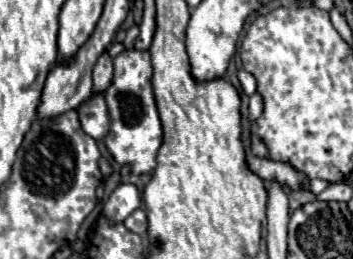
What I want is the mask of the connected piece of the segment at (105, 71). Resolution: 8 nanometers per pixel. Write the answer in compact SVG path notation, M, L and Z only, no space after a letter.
M103 52L93 68L93 96L103 94L111 86L111 80L113 80L113 60L107 52Z

